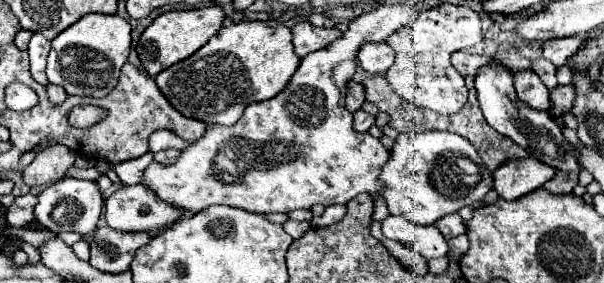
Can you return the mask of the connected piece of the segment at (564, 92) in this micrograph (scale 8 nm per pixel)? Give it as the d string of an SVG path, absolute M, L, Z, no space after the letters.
M556 86L554 90L550 90L550 110L548 114L552 118L558 118L558 116L564 116L570 112L572 108L572 102L574 102L574 86Z

